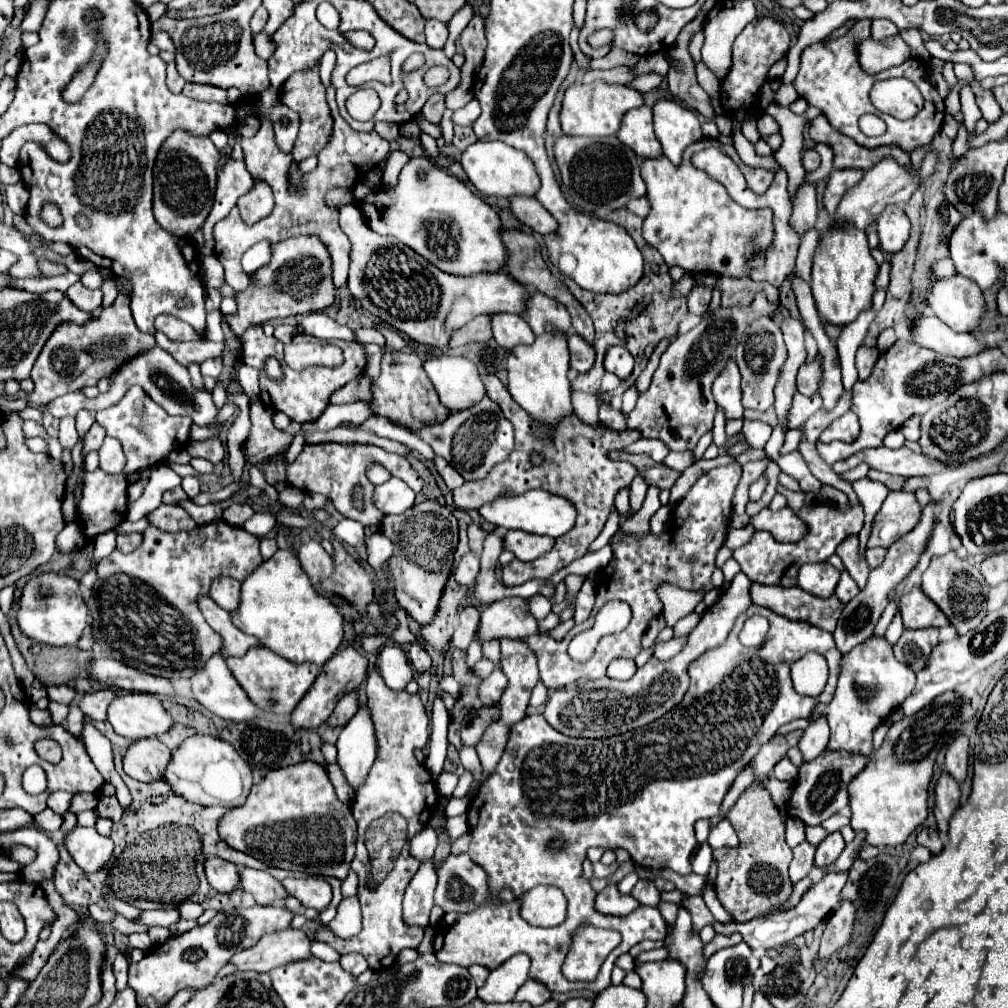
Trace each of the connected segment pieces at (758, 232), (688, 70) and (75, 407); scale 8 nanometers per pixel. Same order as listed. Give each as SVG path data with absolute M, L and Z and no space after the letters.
M702 139L698 141L692 149L688 149L688 153L684 153L684 161L680 165L680 169L672 167L672 163L666 157L658 157L658 159L644 159L640 169L642 169L642 177L644 183L648 185L648 199L652 205L650 215L644 219L644 239L656 247L660 251L660 255L664 257L668 267L680 265L682 269L690 271L690 273L710 273L716 277L748 277L750 269L748 269L748 259L756 253L764 253L772 247L772 239L774 239L774 225L772 225L772 211L770 209L744 209L740 207L726 191L726 187L722 183L718 183L716 179L712 179L706 171L698 171L692 163L690 157L710 145L718 145L724 153L728 153L734 163L740 167L740 157L734 149L734 145L728 143L720 143L716 139Z
M700 13L696 19L692 19L682 31L680 37L674 43L674 49L670 49L670 57L676 61L676 67L670 69L668 73L668 87L672 91L672 95L686 105L688 109L694 109L698 113L702 113L706 119L714 119L716 113L710 105L710 97L706 95L706 91L698 85L696 75L694 75L694 61L688 53L688 43L690 37L700 31L704 25L704 15Z
M160 347L152 349L152 353L144 353L144 357L136 357L136 361L130 361L124 369L120 369L120 373L116 373L116 377L112 377L108 393L100 393L96 399L88 399L83 393L68 393L68 395L48 403L48 411L56 419L62 419L62 417L68 417L68 415L76 415L80 409L102 411L102 409L108 409L110 405L114 405L116 401L120 401L124 397L124 393L132 385L140 385L168 415L190 417L194 425L198 425L198 427L212 427L218 435L226 429L226 421L218 419L220 407L214 405L212 393L206 391L206 387L200 387L200 389L194 387L188 369L184 365L180 365L178 361L174 361L174 357L170 353L166 353L166 351L162 351Z

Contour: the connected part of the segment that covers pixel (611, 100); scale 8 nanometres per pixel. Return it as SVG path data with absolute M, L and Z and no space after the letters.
M594 81L590 85L574 83L564 93L564 105L560 111L560 123L564 135L586 135L586 137L610 137L620 129L620 121L626 111L644 105L644 99L638 91L624 85L608 85Z

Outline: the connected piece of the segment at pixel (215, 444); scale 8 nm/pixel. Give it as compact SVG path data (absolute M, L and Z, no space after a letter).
M218 437L204 439L204 441L190 441L186 445L186 453L190 457L204 457L212 463L220 463L224 459L224 445Z

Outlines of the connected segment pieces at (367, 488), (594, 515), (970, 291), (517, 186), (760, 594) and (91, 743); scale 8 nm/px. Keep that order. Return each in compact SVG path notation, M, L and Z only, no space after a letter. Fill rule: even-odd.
M340 443L304 445L304 451L298 455L298 459L292 465L288 465L286 475L288 475L288 483L292 487L296 487L304 493L322 493L322 495L326 495L344 517L356 519L362 525L370 527L370 525L378 525L384 516L379 509L372 505L374 485L366 479L366 467L368 467L370 459L376 459L378 463L382 463L392 475L406 481L416 493L422 491L424 481L416 473L416 469L408 463L408 459L404 459L400 455L394 455L394 453L386 453L384 449L380 449L376 445L358 445L358 443L352 443L352 445L340 445ZM356 487L362 487L364 505L362 505L360 511L354 507L354 489Z
M486 375L486 377L482 377L482 381L484 381L488 397L500 405L500 409L504 411L508 421L514 425L516 445L514 445L514 451L510 453L510 457L506 461L502 461L500 465L496 465L492 469L492 473L488 473L486 479L464 483L462 487L452 491L456 507L462 507L466 511L480 509L484 503L494 501L496 497L500 497L504 493L522 495L530 489L544 489L548 493L556 493L562 497L566 495L570 501L574 501L574 505L578 509L574 529L568 531L564 537L558 537L552 551L548 551L546 555L542 555L540 559L534 559L530 563L522 563L522 561L514 559L510 565L506 565L502 569L504 585L514 587L514 585L522 585L530 579L546 579L554 571L566 567L568 563L572 563L574 559L582 557L588 551L588 545L600 535L604 523L608 521L610 513L614 511L616 493L620 489L628 487L632 483L632 479L636 477L636 469L632 469L630 463L608 459L608 451L630 445L632 441L640 439L640 435L632 433L632 431L612 433L610 429L604 429L604 427L592 429L592 427L584 425L576 415L572 415L572 417L566 417L564 421L560 421L560 425L554 429L554 433L548 435L546 441L534 439L530 435L532 419L528 417L528 413L524 413L524 409L520 405L516 405L516 401L510 397L510 393L502 385L502 381L496 375ZM532 453L540 453L544 457L544 461L540 465L534 465L530 461Z
M960 275L936 279L928 291L928 305L956 333L978 329L986 313L986 301L980 287Z
M474 143L470 145L460 159L468 179L474 183L474 187L484 193L484 195L496 195L496 197L534 197L536 191L540 189L540 177L536 173L536 167L532 159L524 153L518 151L506 143Z
M754 583L750 589L754 605L764 605L788 619L808 621L824 631L834 631L844 605L836 595L822 599L812 597L810 593L798 587L782 587L782 585L762 585Z
M88 721L82 723L82 739L84 739L84 745L86 745L86 751L88 751L90 759L94 761L96 767L100 767L102 777L116 787L116 797L118 797L122 809L126 811L130 807L130 803L132 803L130 801L132 797L130 797L128 787L124 785L124 781L120 779L120 775L114 769L110 741L92 723L88 723Z

